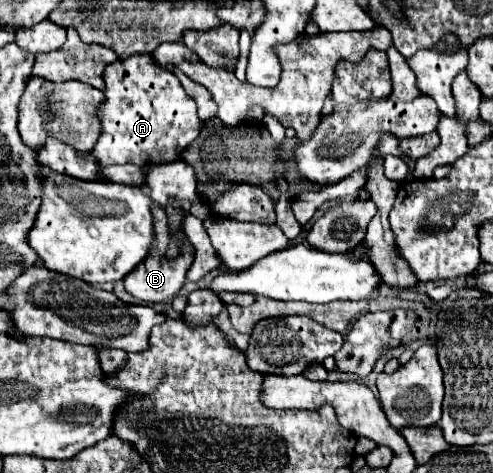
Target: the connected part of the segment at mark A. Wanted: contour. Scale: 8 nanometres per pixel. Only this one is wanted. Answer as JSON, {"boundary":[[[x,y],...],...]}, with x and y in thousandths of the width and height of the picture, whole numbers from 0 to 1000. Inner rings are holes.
{"boundary":[[[272,116],[268,125],[223,133],[211,146],[211,175],[211,218],[195,230],[207,277],[187,315],[207,349],[349,345],[406,285],[410,260],[394,209],[381,205],[361,163],[316,142],[304,116]]]}

